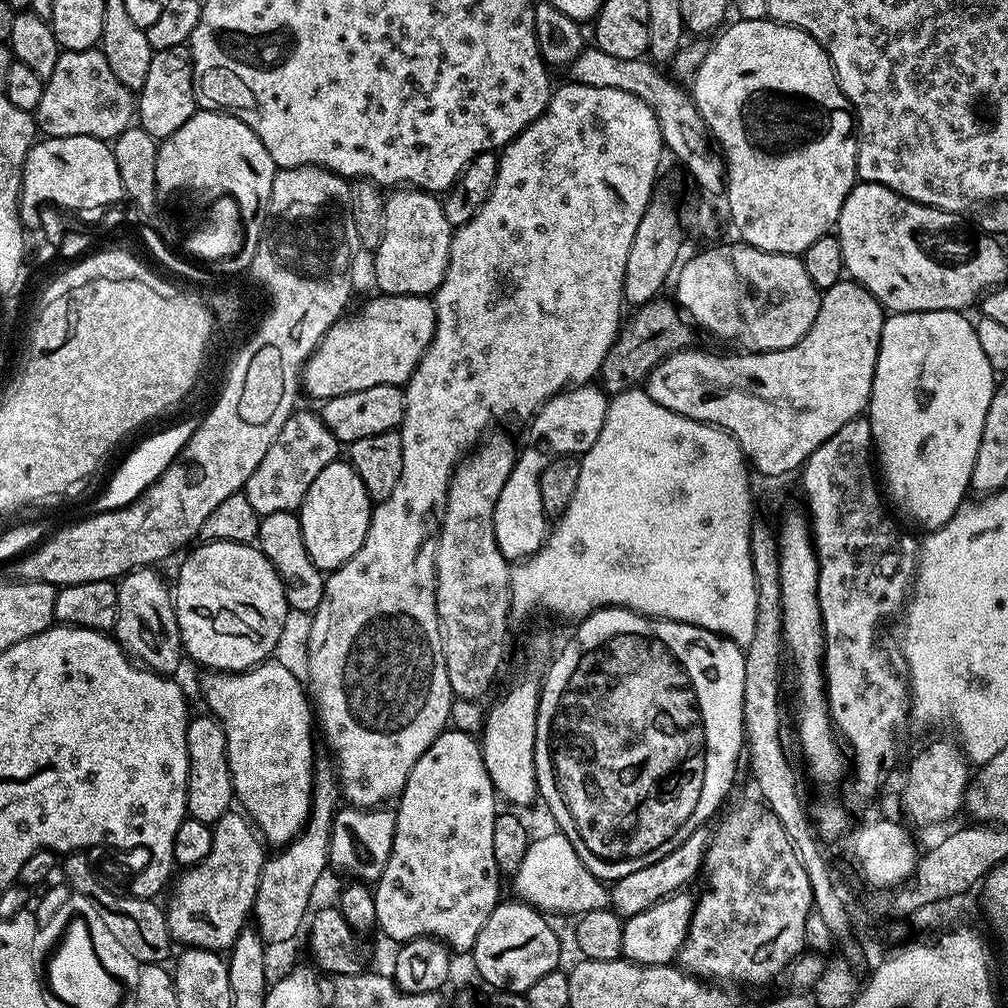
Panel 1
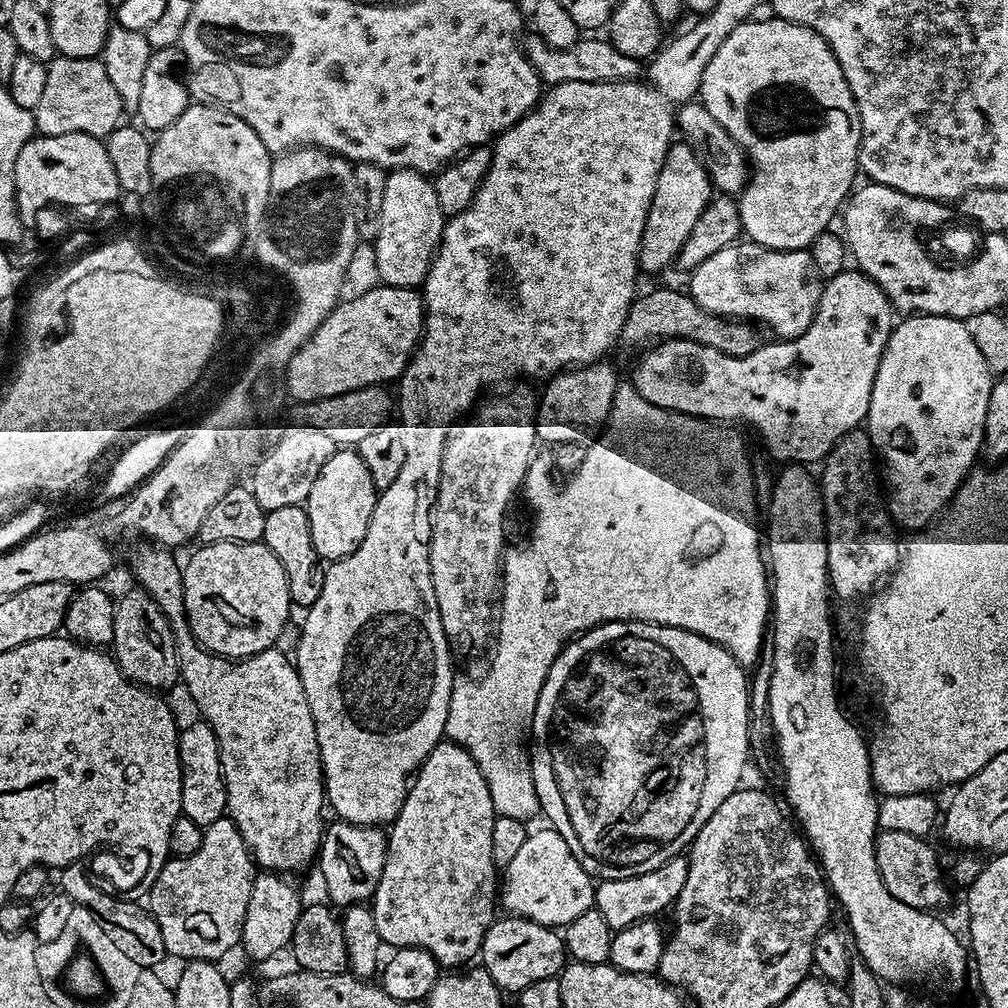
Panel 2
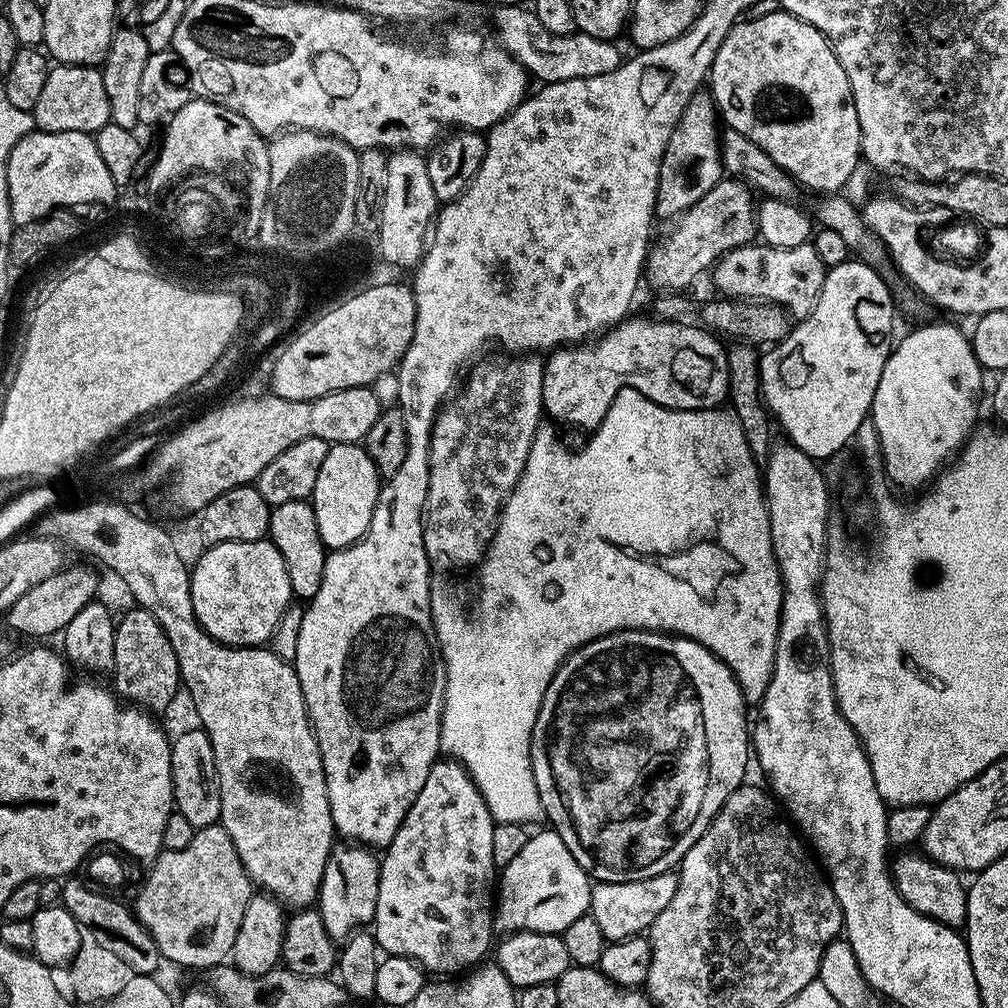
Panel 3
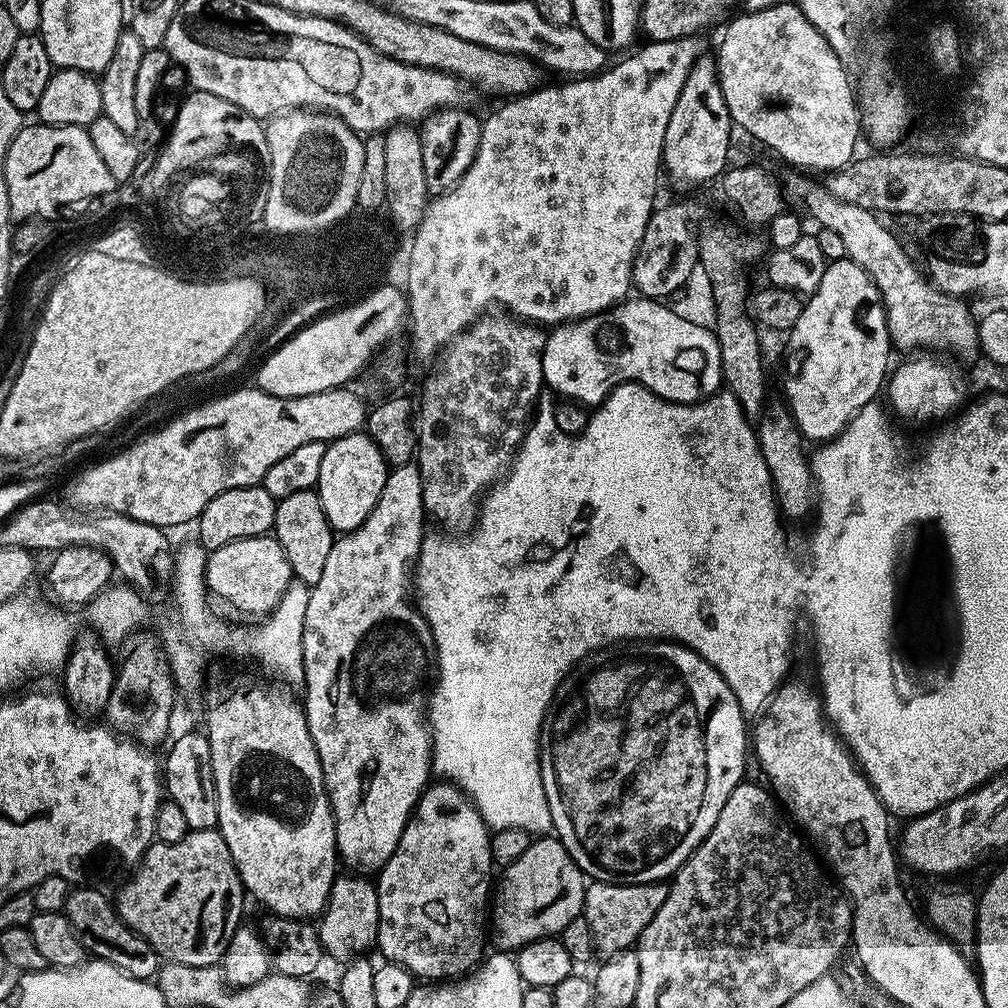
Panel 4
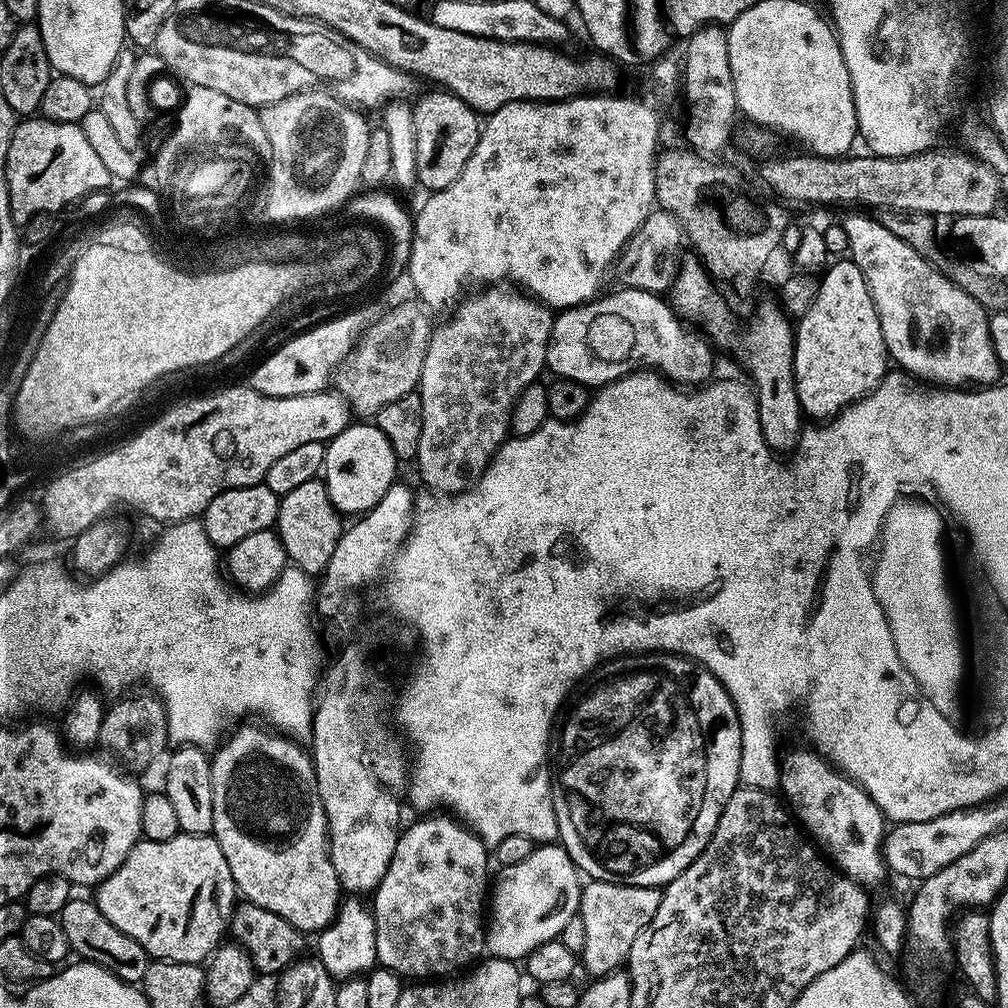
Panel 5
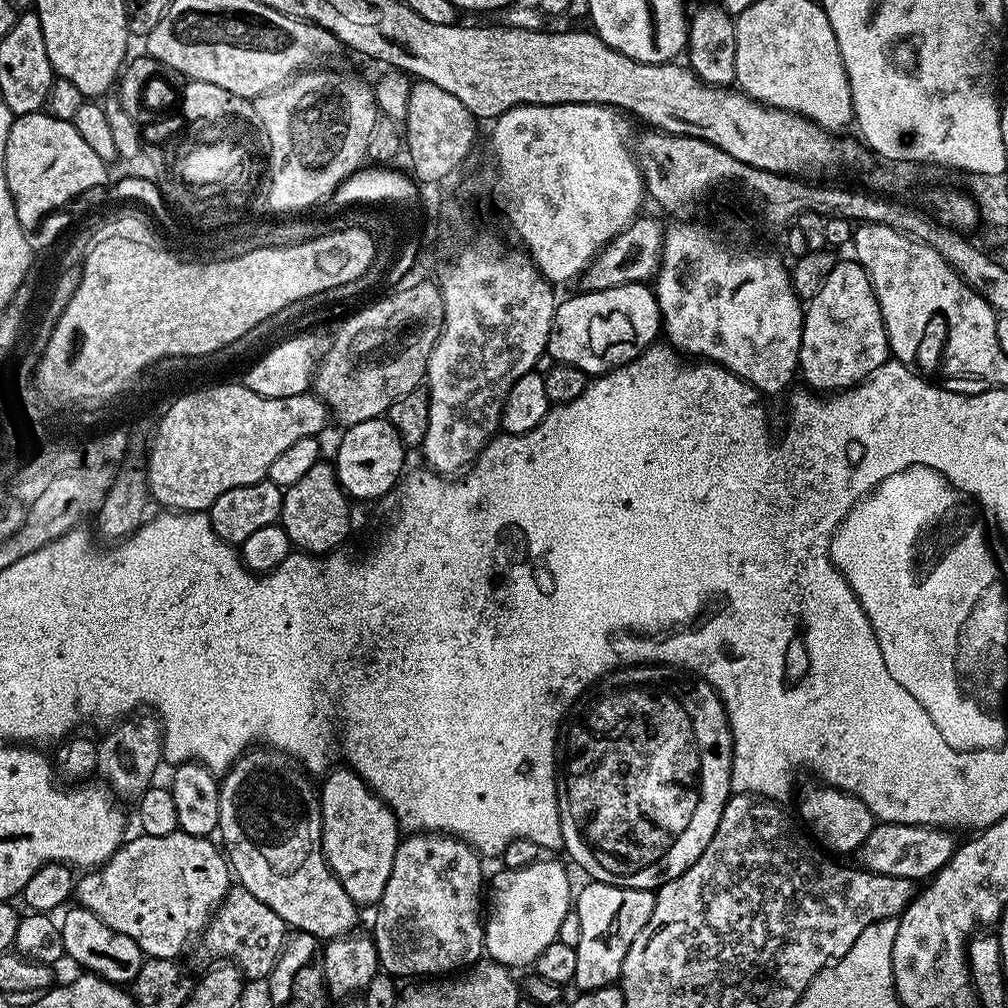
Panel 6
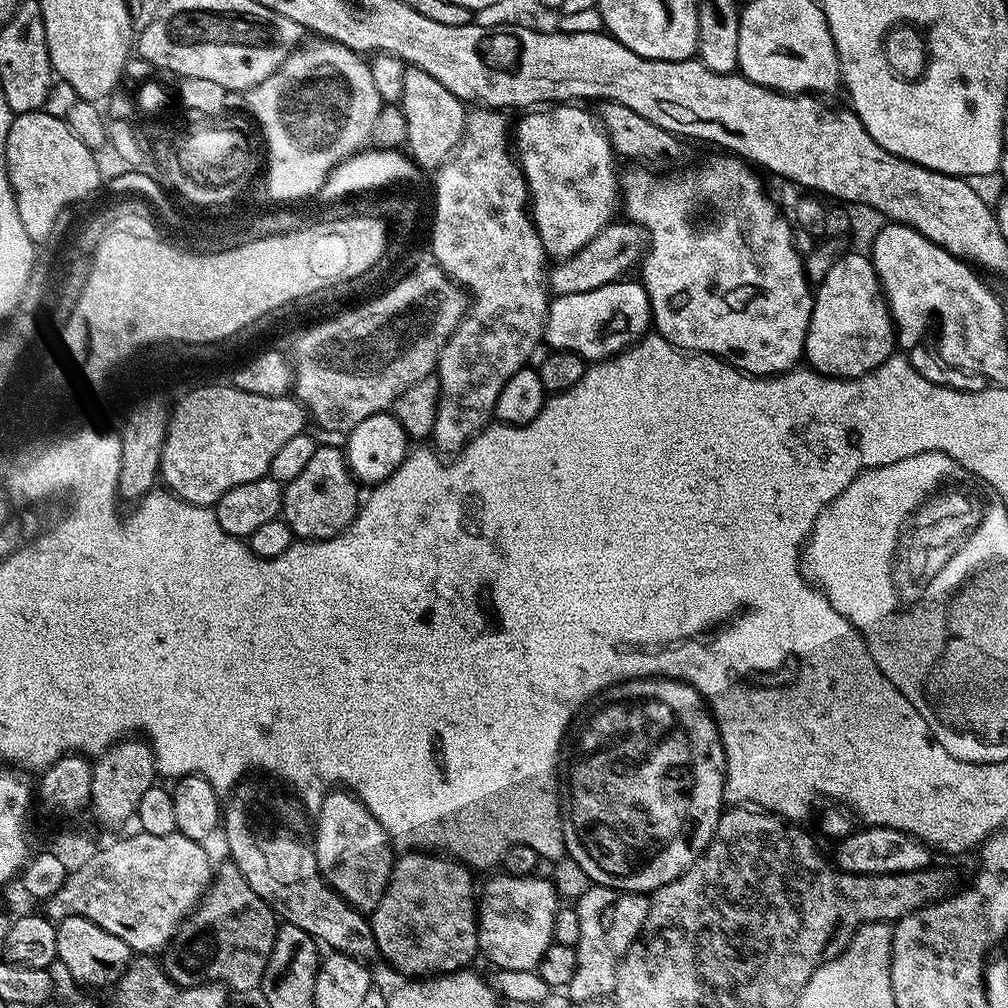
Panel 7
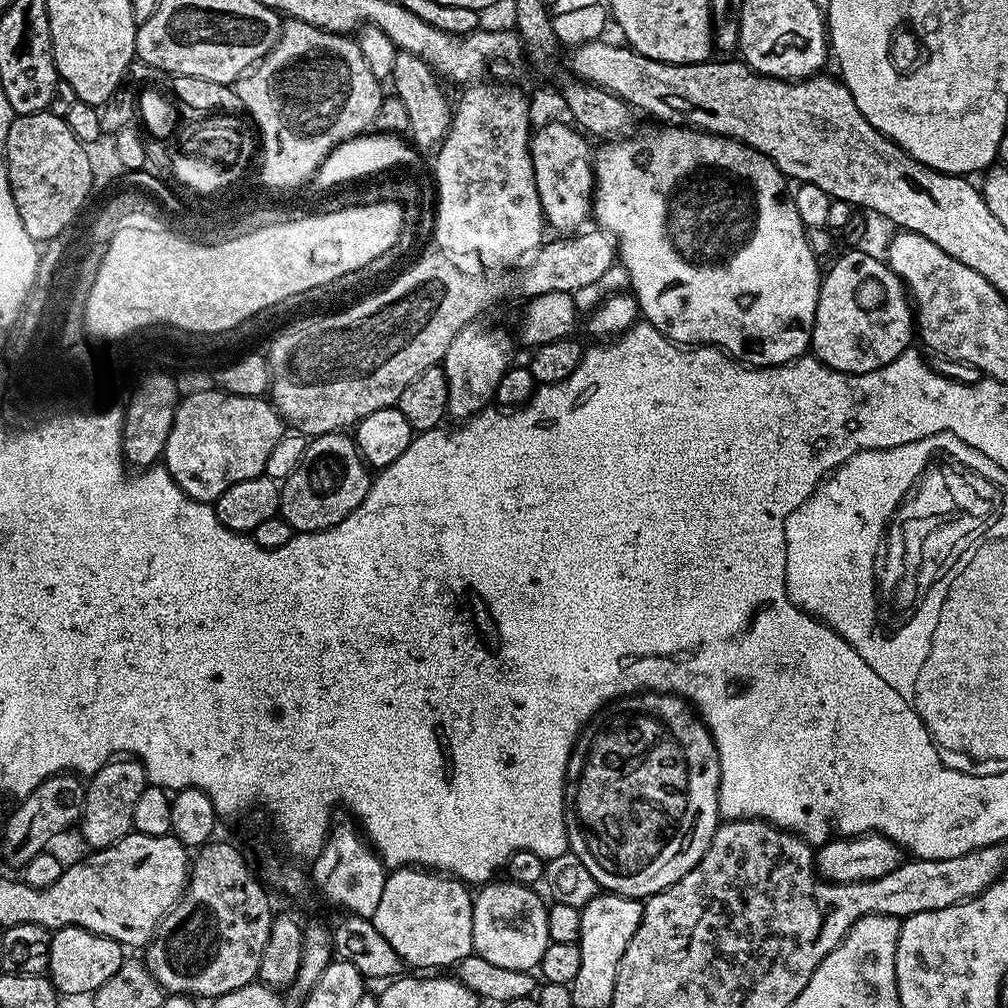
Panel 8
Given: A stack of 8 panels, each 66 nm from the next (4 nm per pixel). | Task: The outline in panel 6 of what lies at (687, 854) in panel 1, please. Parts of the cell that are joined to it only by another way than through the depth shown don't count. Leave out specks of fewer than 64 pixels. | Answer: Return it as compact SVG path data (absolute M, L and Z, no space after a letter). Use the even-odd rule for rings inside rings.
M588 882L584 889L577 891L574 896L574 911L578 914L578 923L582 925L582 934L578 938L576 953L578 963L574 969L572 984L580 992L593 992L599 988L611 988L619 981L622 962L626 962L626 950L630 950L630 945L634 938L650 922L650 914L654 914L654 902L656 901L655 891L647 888L623 888L613 884L597 884Z

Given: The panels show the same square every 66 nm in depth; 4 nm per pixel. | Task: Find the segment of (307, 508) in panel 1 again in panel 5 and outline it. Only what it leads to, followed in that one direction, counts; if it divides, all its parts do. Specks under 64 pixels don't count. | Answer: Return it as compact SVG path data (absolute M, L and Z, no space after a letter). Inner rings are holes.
M353 422L348 425L346 430L342 430L342 434L327 441L324 449L322 479L337 512L363 514L369 512L380 501L382 494L386 494L386 490L390 490L392 484L397 483L396 467L398 467L398 461L394 454L394 446L390 446L390 438L386 438L386 434L382 434L380 427L375 422Z

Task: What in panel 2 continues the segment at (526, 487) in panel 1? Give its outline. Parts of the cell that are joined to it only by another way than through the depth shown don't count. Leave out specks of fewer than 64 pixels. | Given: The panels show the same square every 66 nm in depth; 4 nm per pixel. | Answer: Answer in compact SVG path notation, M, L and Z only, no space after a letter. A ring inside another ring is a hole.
M608 362L586 364L558 372L543 385L544 393L539 393L536 406L536 439L541 445L587 445L594 434L605 427L610 415L612 397L618 387L618 379L616 380L615 366L604 363Z

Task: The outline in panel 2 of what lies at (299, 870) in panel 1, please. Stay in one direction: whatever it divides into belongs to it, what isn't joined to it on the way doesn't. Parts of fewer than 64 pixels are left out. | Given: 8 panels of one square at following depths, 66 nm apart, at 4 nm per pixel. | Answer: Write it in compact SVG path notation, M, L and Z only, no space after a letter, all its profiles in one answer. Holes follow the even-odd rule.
M261 871L250 890L250 903L246 905L246 918L242 922L239 947L252 960L268 960L292 943L294 926L298 926L300 909L300 892L291 884L287 875Z

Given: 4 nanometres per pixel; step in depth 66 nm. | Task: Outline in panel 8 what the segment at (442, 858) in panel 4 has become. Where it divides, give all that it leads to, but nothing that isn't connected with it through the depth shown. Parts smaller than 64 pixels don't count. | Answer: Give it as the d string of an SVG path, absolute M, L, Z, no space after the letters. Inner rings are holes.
M415 866L387 873L378 910L370 917L374 930L398 950L412 970L448 970L462 958L473 955L473 893L463 880Z

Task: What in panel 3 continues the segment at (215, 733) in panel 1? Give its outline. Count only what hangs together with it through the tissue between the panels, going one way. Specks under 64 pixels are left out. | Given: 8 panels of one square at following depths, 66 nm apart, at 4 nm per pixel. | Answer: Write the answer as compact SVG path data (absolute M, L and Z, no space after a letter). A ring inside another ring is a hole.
M193 726L174 736L170 750L170 766L172 767L172 803L175 811L181 812L190 822L190 826L197 829L217 823L220 819L220 787L216 777L214 746L210 746L210 738L203 728Z

